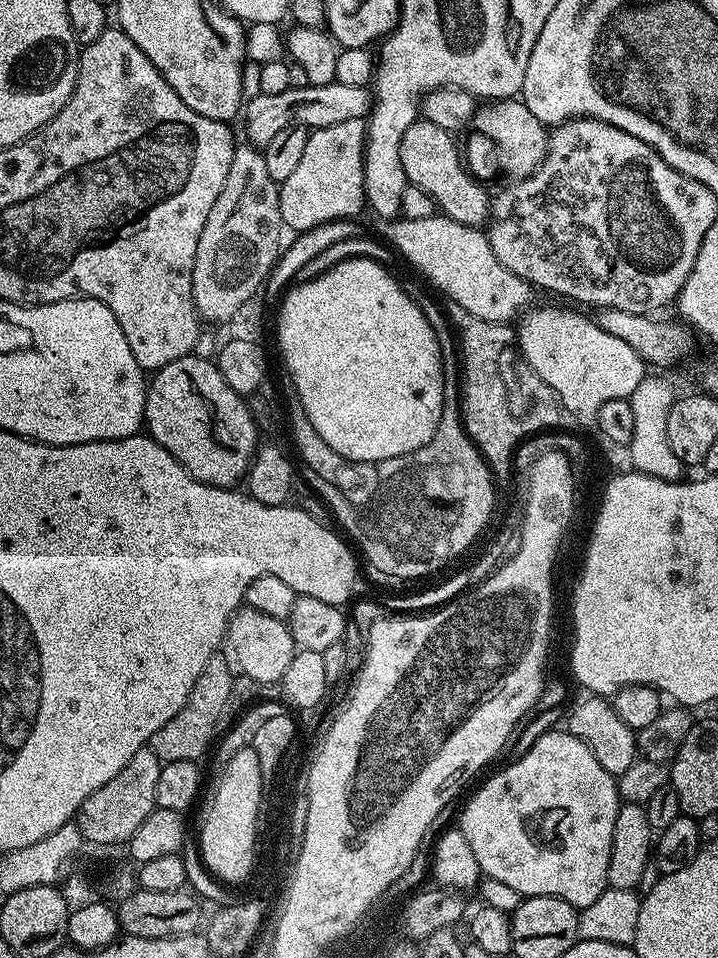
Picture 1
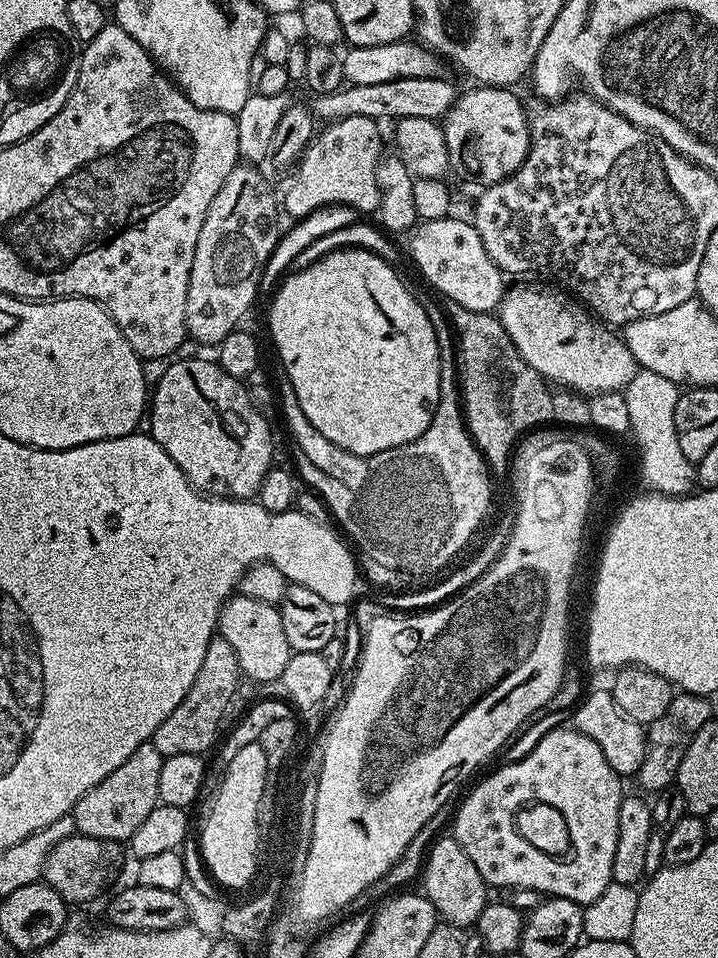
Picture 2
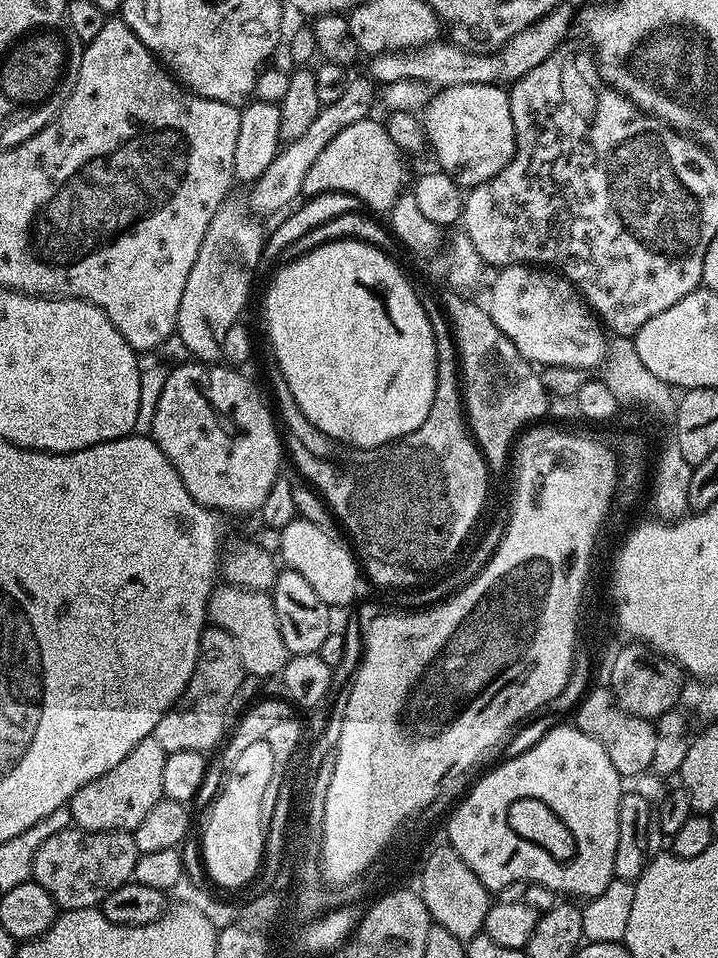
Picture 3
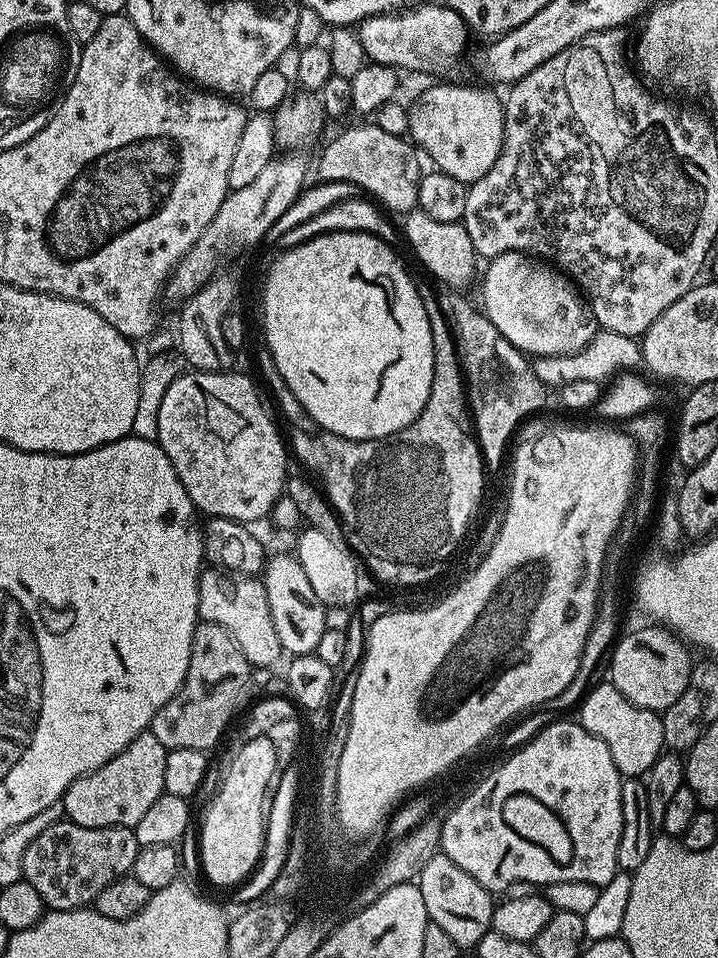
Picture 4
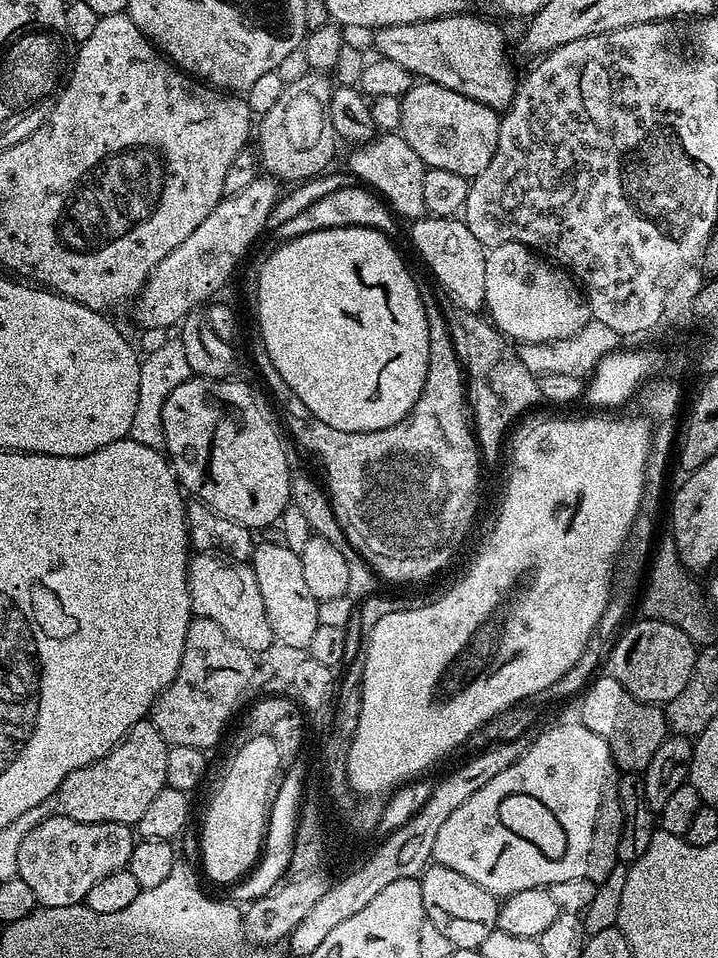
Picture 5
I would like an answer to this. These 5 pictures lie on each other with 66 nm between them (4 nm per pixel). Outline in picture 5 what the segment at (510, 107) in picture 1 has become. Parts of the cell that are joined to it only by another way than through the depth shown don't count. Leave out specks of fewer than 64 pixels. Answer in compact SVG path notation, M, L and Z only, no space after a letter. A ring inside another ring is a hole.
M413 83L408 93L400 97L399 135L430 168L450 170L469 178L482 174L494 158L498 146L500 116L490 106L466 98L441 84Z

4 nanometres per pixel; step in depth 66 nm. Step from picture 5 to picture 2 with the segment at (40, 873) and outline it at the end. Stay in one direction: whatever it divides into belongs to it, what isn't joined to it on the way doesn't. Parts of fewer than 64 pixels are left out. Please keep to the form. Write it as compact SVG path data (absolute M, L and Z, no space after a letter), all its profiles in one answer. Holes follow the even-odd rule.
M79 834L64 838L58 842L58 846L54 846L54 850L50 850L50 854L46 854L43 883L50 885L64 899L65 904L84 904L102 895L104 887L115 878L124 860L124 852L120 848L123 847L118 840L103 840Z

